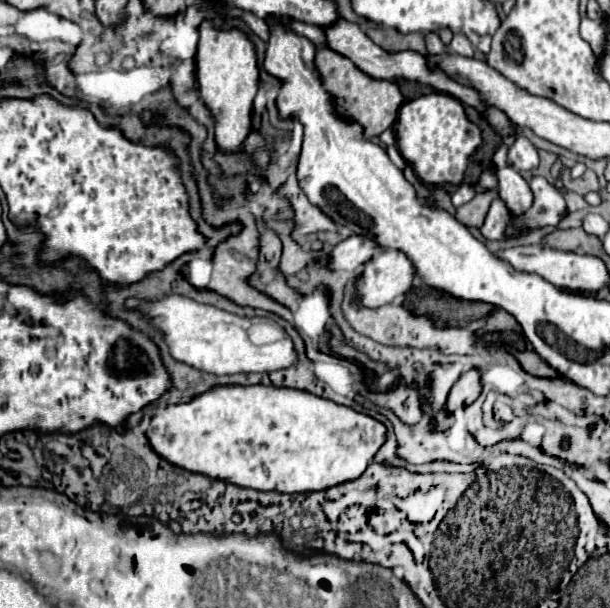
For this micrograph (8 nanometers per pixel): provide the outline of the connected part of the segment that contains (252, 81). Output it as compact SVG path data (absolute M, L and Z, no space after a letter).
M203 19L197 47L197 79L201 87L201 99L215 115L215 137L221 151L225 153L237 151L249 133L253 97L257 93L257 77L259 67L253 41L241 29L217 29L213 19Z

